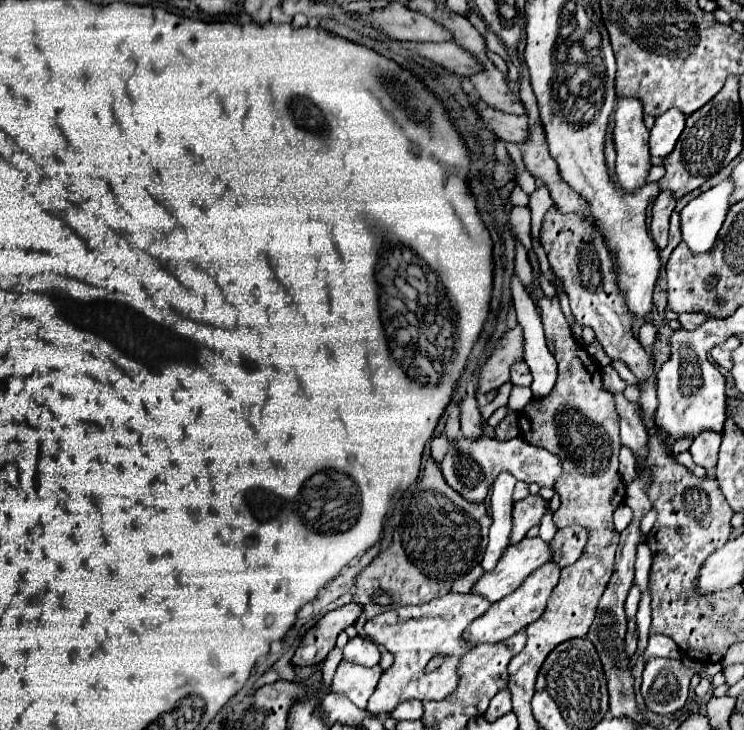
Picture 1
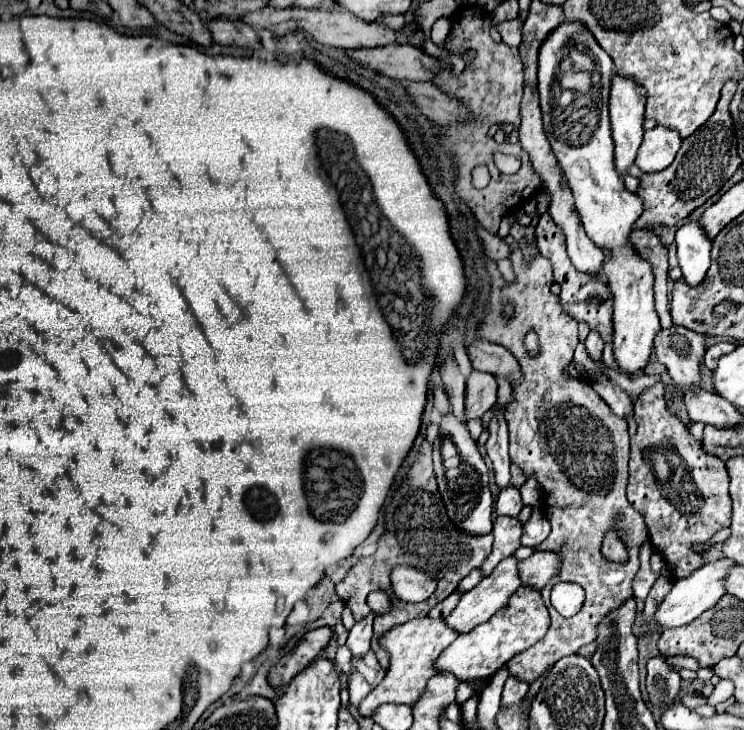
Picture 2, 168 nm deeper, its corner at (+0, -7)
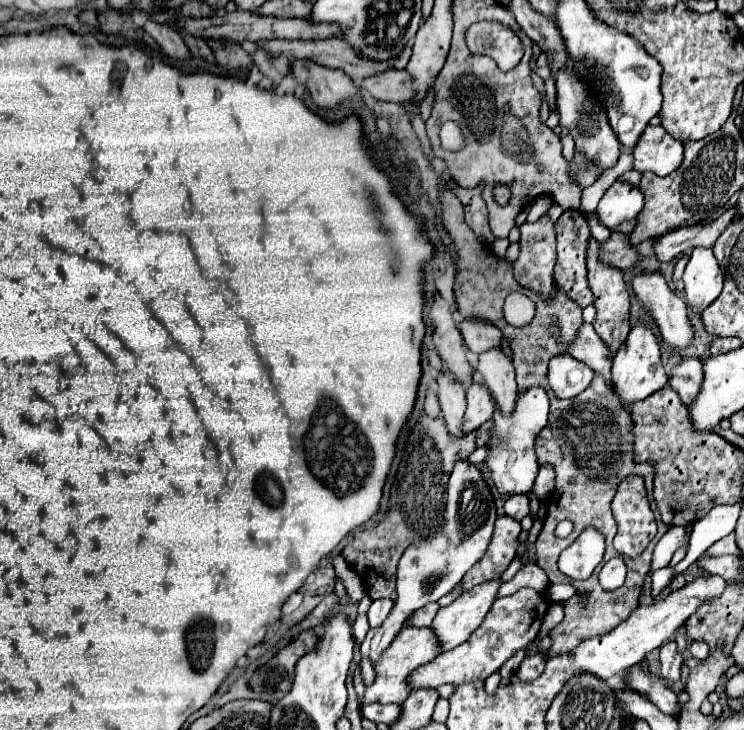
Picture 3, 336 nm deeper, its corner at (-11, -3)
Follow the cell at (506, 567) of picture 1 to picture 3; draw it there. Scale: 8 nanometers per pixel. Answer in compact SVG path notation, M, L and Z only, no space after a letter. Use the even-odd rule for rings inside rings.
M492 579L480 583L478 587L466 591L448 607L442 607L432 623L434 631L440 635L442 651L454 649L464 643L484 621L494 601L498 599L498 589L502 579Z

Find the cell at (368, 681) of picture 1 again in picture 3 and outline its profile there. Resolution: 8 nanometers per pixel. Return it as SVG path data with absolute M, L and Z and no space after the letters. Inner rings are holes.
M358 615L358 619L356 619L356 623L354 623L354 627L352 627L352 635L354 635L354 641L356 643L362 643L364 641L364 637L366 637L366 633L368 633L369 622L366 619L366 615Z

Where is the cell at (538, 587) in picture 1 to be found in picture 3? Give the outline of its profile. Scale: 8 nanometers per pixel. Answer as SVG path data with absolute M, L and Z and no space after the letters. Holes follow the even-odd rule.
M520 589L510 597L502 597L494 603L492 611L486 615L484 623L470 635L468 641L454 647L452 651L440 653L434 661L418 667L412 673L412 687L440 687L444 683L462 685L488 679L494 671L500 669L504 661L516 655L520 649L526 649L538 635L542 619L550 607L550 599L536 589Z

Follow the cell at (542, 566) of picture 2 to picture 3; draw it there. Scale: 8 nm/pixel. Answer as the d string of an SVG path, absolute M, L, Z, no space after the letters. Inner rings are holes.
M532 561L524 563L524 565L520 567L520 571L514 575L514 579L502 583L502 587L500 587L500 591L498 591L498 597L512 595L512 593L516 593L516 591L520 591L520 589L524 589L524 587L532 587L532 589L538 589L538 591L542 591L542 593L548 591L550 581L548 581L544 569L542 569L538 563L532 563Z

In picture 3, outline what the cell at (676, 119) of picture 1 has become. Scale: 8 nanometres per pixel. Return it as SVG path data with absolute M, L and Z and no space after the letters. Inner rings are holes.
M648 125L644 129L644 137L634 147L632 155L636 171L652 171L658 177L666 177L672 171L676 171L676 167L680 167L684 159L684 145L672 139L672 135L668 135L668 131L662 125Z

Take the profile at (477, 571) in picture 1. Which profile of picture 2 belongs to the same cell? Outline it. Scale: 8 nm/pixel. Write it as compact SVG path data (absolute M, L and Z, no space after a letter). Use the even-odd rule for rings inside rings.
M451 593L445 601L437 603L437 605L429 611L429 617L433 617L433 619L445 619L445 617L455 609L455 605L457 605L457 601L459 601L459 597L461 597L461 595Z

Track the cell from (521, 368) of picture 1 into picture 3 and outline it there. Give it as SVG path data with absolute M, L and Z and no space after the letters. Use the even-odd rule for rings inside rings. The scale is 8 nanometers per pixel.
M464 319L460 325L460 333L468 349L476 355L498 349L502 345L502 333L498 331L498 327L492 327L490 323L484 323L480 319Z

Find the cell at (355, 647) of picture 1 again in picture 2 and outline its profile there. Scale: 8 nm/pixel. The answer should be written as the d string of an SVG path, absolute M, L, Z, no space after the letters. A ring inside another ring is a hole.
M367 615L361 621L357 621L353 625L353 629L349 631L347 645L349 645L351 653L353 655L365 655L369 651L371 635L373 635L373 615Z

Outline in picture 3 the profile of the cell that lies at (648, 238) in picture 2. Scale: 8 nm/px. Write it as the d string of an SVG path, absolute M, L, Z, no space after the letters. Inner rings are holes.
M614 231L610 239L600 247L600 259L618 269L630 269L640 261L636 247L630 243L630 237Z

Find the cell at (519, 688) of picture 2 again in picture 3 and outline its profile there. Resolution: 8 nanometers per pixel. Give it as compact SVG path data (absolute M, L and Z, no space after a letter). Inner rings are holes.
M534 655L534 657L526 657L522 663L520 663L520 667L518 667L518 671L516 671L516 677L520 679L520 681L524 681L524 683L530 683L530 681L534 681L534 679L538 679L540 675L542 675L542 671L544 671L544 657L542 655Z

